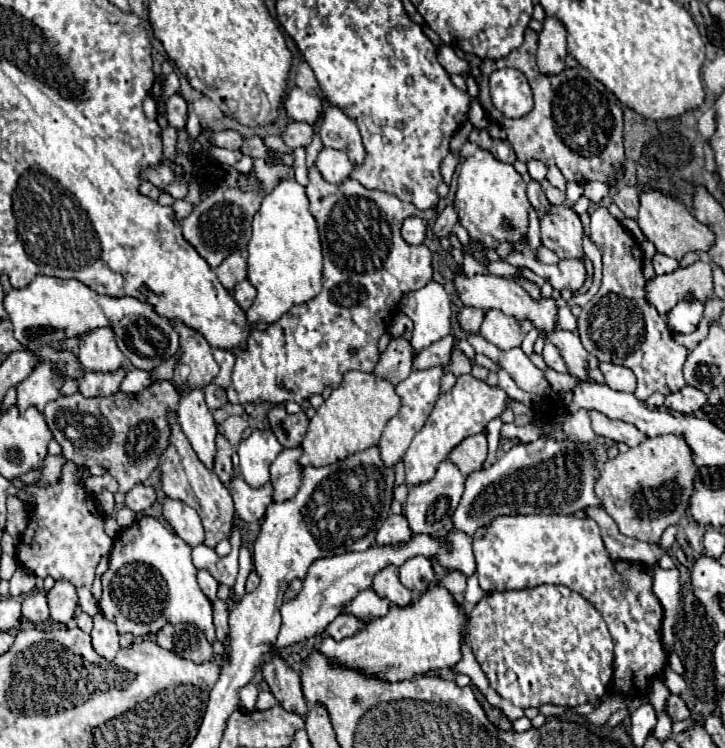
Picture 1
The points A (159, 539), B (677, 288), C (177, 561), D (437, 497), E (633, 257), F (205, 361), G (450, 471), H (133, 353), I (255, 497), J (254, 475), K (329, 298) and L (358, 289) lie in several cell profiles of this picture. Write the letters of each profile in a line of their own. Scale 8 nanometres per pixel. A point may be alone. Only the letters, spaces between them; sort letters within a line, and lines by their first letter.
A C
B
D G
E
F
H
I
J
K L

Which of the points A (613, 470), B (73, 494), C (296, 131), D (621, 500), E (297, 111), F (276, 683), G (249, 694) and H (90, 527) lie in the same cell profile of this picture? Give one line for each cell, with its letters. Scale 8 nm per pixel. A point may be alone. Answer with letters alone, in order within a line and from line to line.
A D
B H
C
E
F
G

